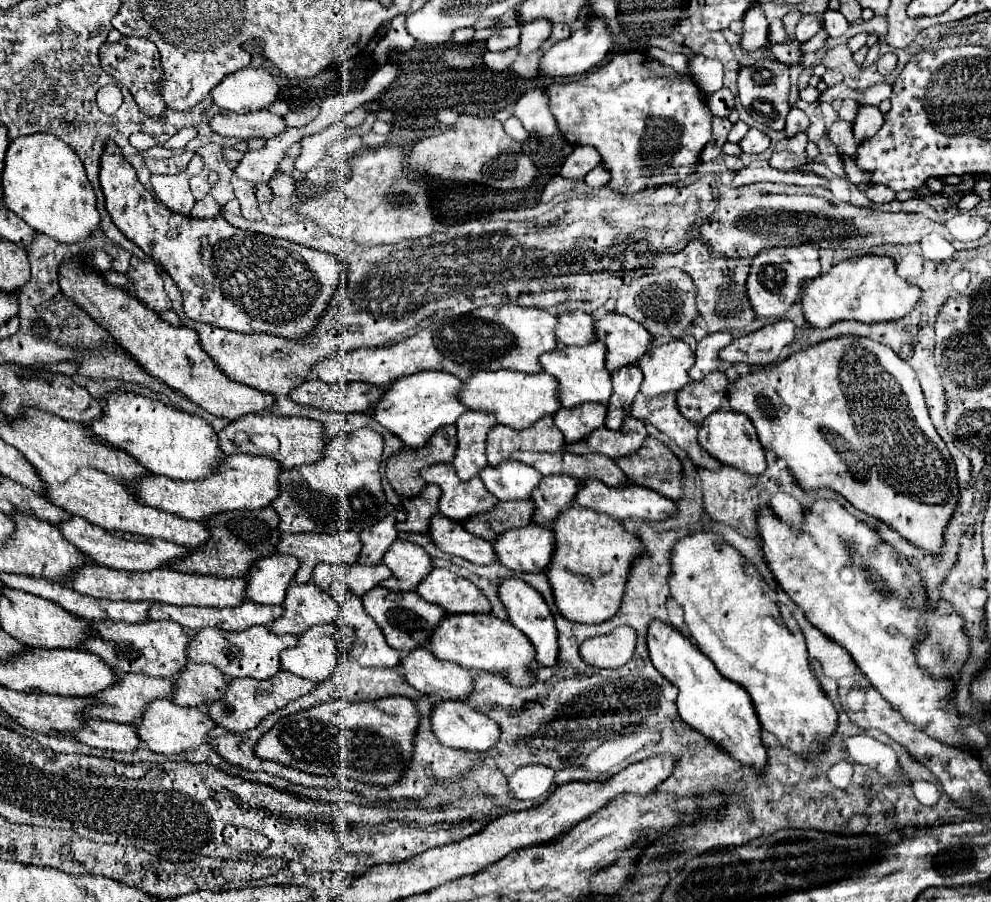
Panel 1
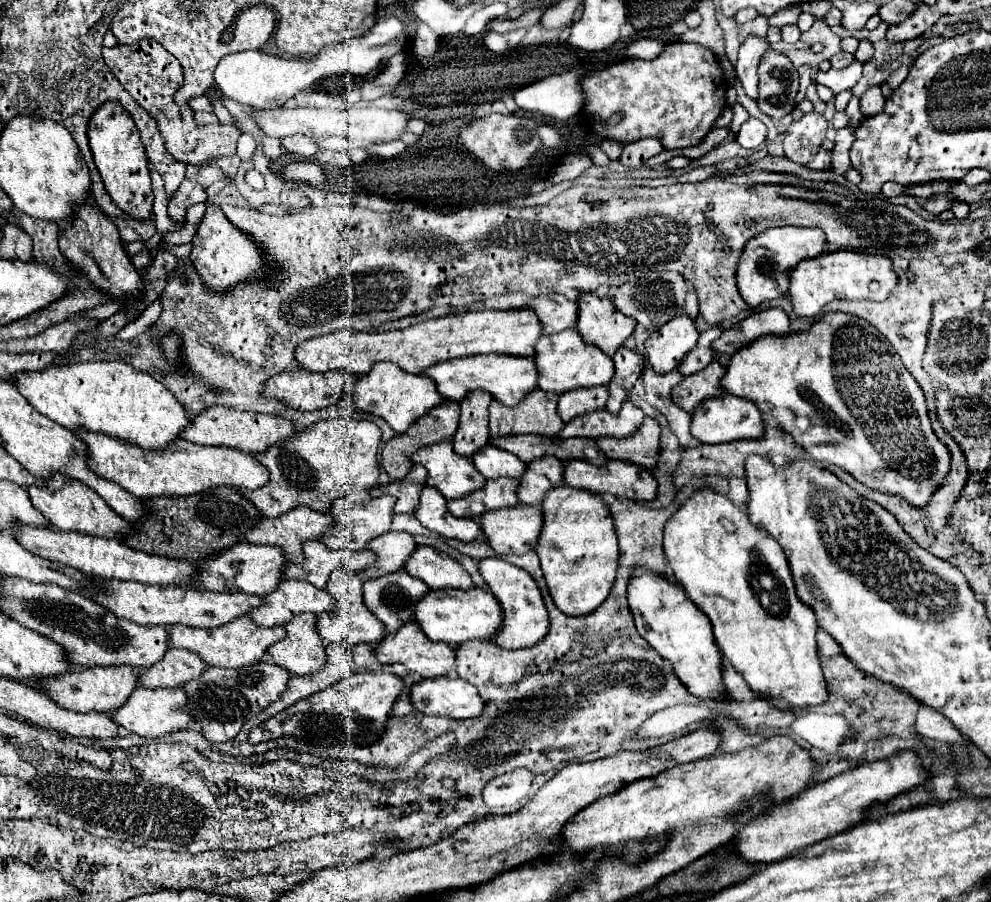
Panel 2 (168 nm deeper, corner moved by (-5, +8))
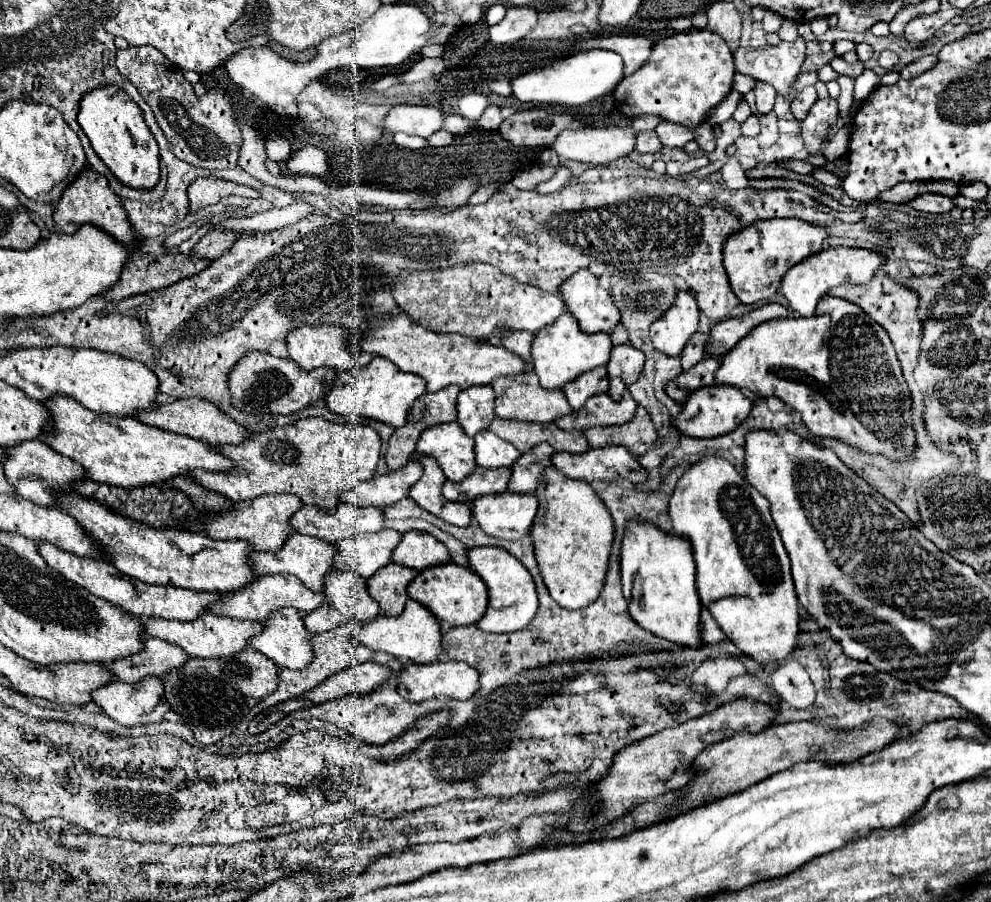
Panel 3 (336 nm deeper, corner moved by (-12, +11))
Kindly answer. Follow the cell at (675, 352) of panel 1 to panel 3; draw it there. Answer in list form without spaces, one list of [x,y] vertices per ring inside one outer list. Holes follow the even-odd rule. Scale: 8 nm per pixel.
[[[677,292],[671,308],[651,324],[653,346],[667,356],[679,356],[687,340],[697,332],[699,306],[691,292]]]

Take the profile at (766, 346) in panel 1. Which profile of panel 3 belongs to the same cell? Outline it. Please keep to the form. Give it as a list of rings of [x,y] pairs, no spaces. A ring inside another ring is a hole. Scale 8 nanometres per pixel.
[[[767,304],[761,306],[753,312],[747,312],[739,318],[729,318],[723,322],[717,322],[711,326],[709,332],[709,342],[705,346],[707,356],[723,356],[725,352],[729,352],[741,338],[745,338],[755,326],[759,326],[761,322],[773,320],[773,318],[783,318],[787,316],[787,308],[781,304]]]

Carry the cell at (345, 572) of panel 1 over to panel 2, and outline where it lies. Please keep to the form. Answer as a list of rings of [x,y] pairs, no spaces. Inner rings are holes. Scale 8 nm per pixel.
[[[320,541],[304,543],[304,557],[306,559],[304,559],[302,565],[288,563],[288,567],[284,569],[284,579],[304,579],[318,589],[326,587],[328,575],[334,569],[354,571],[362,579],[366,579],[366,575],[362,571],[376,563],[376,555],[370,549],[364,549],[364,551],[348,551],[348,549],[332,551]]]

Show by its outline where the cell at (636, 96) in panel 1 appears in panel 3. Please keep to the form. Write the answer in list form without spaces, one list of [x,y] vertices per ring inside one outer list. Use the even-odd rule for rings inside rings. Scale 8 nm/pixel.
[[[693,30],[659,40],[649,60],[637,72],[623,78],[613,96],[619,110],[629,118],[655,114],[669,122],[695,128],[731,92],[733,76],[733,54],[727,42],[715,32]]]

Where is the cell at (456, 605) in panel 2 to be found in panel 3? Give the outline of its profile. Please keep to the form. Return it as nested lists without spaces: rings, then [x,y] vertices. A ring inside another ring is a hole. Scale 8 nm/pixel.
[[[455,562],[437,564],[433,568],[421,570],[407,586],[409,598],[427,606],[439,622],[449,622],[451,626],[469,626],[483,618],[487,608],[487,586],[483,580],[469,568],[463,568]]]

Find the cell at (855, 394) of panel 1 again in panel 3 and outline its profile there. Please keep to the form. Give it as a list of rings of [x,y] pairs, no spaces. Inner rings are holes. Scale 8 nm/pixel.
[[[823,296],[819,300],[819,304],[817,304],[815,314],[809,316],[809,318],[801,318],[801,316],[793,316],[793,318],[773,318],[773,320],[763,322],[757,328],[753,328],[739,344],[735,344],[735,348],[731,348],[723,356],[721,366],[715,372],[715,384],[727,384],[727,386],[735,386],[735,388],[749,388],[751,392],[755,392],[761,398],[777,396],[783,402],[787,402],[793,410],[797,410],[801,414],[803,424],[815,436],[821,436],[821,438],[837,438],[837,440],[843,440],[847,444],[855,444],[855,448],[863,448],[865,452],[881,452],[883,456],[887,456],[891,460],[905,460],[911,454],[911,446],[915,442],[915,430],[911,426],[911,398],[909,398],[909,390],[907,390],[907,384],[905,384],[903,374],[901,374],[899,360],[895,356],[895,348],[893,348],[887,332],[871,316],[867,316],[857,304],[847,302],[843,298]]]

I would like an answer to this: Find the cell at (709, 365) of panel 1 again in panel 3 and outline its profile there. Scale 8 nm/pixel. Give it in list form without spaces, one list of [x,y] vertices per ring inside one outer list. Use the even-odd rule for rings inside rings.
[[[695,332],[695,334],[691,336],[691,340],[687,342],[687,346],[685,346],[683,352],[681,352],[681,368],[683,368],[683,370],[695,366],[701,358],[705,358],[707,336],[709,336],[709,334],[701,334],[701,332]]]

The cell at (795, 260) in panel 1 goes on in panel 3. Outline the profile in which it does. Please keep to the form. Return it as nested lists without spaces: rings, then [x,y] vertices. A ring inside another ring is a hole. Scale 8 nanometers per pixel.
[[[797,218],[763,220],[733,232],[723,244],[723,266],[739,302],[753,304],[757,300],[769,300],[775,292],[779,292],[785,272],[807,256],[819,252],[825,238],[827,232],[823,226]]]

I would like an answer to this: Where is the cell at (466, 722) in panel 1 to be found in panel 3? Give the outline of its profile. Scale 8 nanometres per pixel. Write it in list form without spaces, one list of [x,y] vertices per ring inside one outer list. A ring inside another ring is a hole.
[[[459,660],[431,662],[431,664],[405,664],[399,674],[399,682],[397,682],[397,692],[409,702],[419,702],[419,700],[435,698],[435,696],[469,700],[477,690],[479,690],[477,670]]]

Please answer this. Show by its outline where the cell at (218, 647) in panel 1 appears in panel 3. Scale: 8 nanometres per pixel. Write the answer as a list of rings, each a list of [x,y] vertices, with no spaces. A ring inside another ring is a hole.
[[[203,612],[191,622],[179,622],[179,620],[163,620],[163,618],[147,618],[143,622],[143,630],[153,636],[161,638],[169,644],[175,644],[183,648],[189,656],[197,658],[219,658],[219,656],[233,656],[235,652],[241,652],[247,646],[247,640],[259,632],[263,624],[251,622],[251,620],[239,620],[239,618],[229,618],[229,616],[217,616],[211,612]]]

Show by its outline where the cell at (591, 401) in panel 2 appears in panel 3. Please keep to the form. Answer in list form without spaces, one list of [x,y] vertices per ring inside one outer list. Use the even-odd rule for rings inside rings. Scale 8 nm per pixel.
[[[593,368],[593,370],[587,370],[583,372],[581,376],[577,376],[575,380],[567,382],[563,386],[563,392],[571,404],[571,408],[577,412],[585,400],[589,396],[595,396],[595,394],[603,394],[607,392],[609,388],[609,378],[607,378],[607,370],[605,368]]]

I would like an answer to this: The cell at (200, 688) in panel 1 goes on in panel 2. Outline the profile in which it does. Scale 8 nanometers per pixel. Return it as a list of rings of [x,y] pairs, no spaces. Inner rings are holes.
[[[168,649],[168,655],[150,669],[140,675],[140,685],[144,687],[162,687],[162,689],[178,689],[188,681],[200,679],[200,675],[208,669],[208,665],[200,659],[200,655],[186,649]]]

